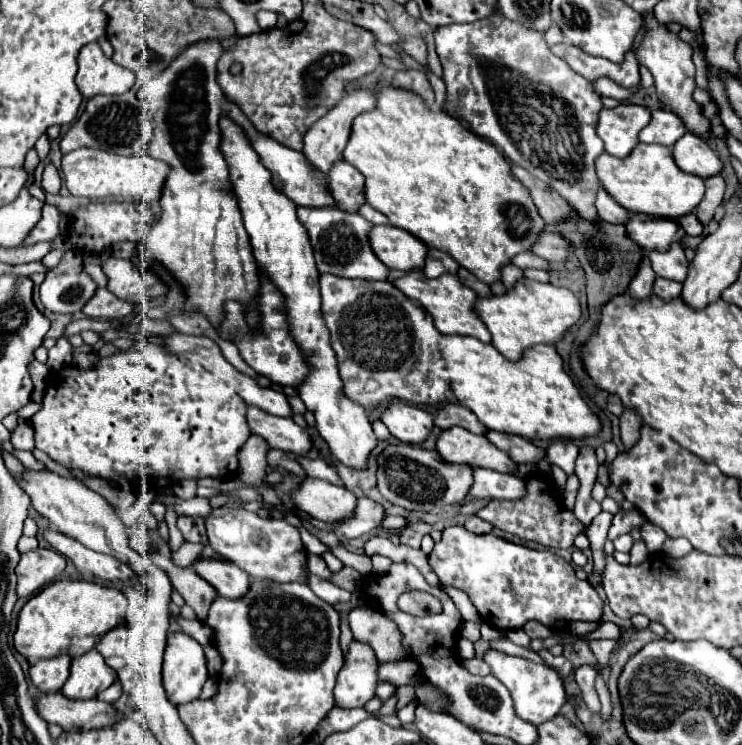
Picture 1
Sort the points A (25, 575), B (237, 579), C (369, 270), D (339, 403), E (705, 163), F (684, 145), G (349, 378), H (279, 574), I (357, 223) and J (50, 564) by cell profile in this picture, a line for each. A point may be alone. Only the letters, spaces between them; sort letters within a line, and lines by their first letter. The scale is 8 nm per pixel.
A J
B
C I
D
E F
G
H

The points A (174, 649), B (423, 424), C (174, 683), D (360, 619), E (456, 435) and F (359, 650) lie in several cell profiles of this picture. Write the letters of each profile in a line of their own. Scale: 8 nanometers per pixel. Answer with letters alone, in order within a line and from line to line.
A C
B
D
E
F

